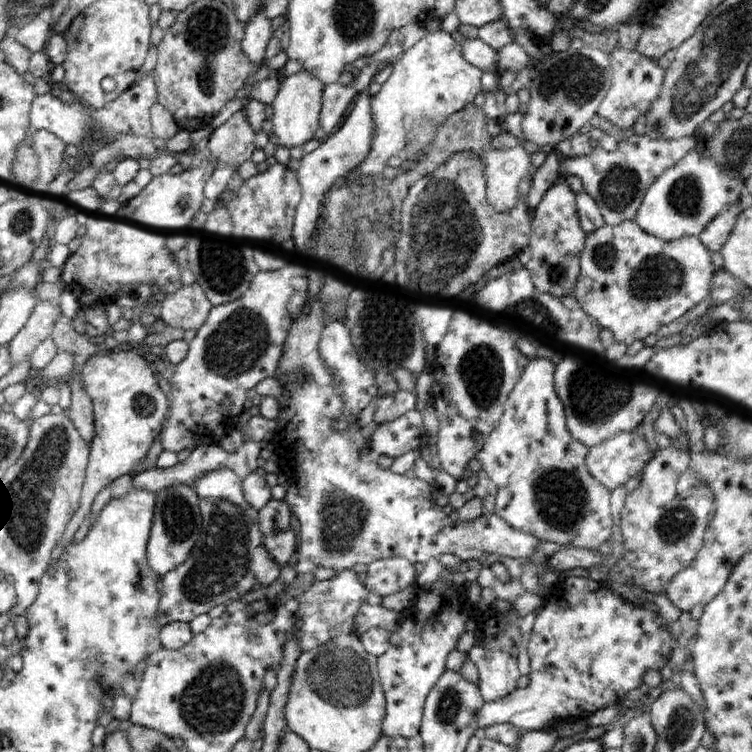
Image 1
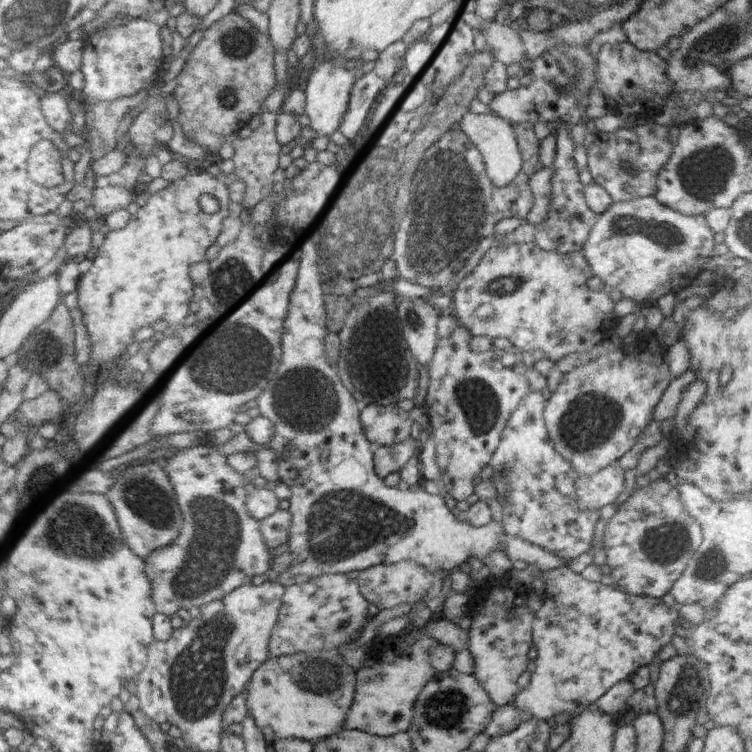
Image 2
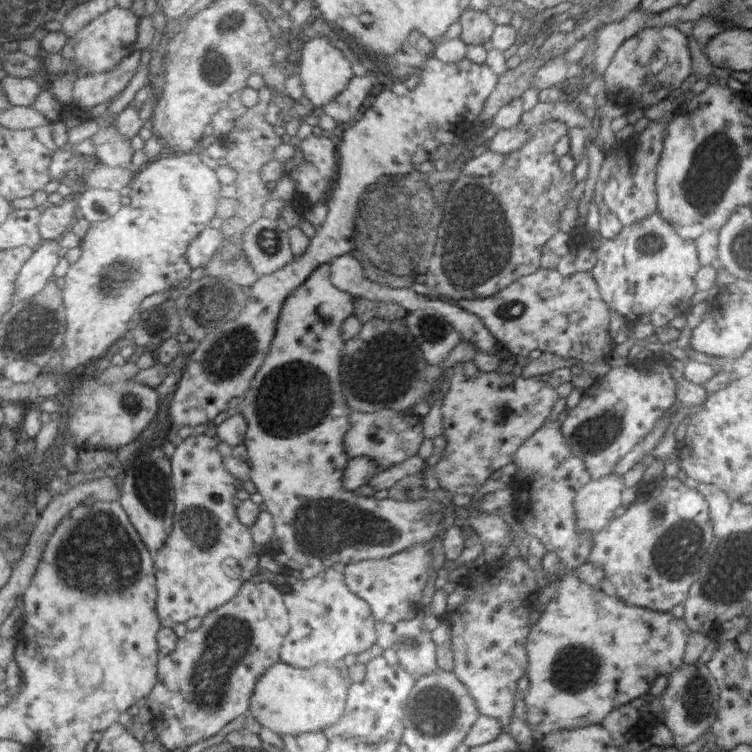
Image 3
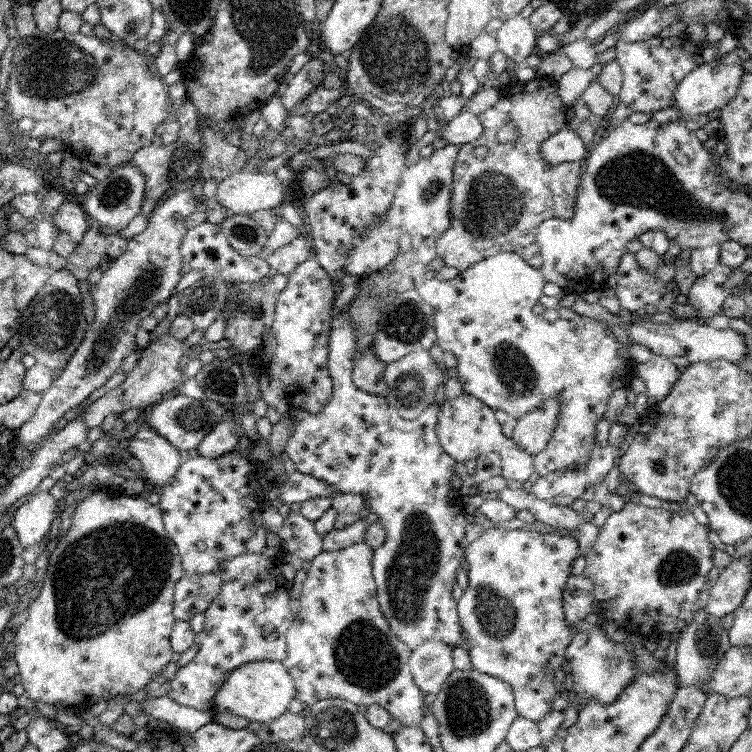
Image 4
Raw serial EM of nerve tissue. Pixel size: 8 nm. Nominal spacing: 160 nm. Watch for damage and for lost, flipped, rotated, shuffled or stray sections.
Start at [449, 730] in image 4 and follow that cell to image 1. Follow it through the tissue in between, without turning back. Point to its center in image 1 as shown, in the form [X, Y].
[449, 720]

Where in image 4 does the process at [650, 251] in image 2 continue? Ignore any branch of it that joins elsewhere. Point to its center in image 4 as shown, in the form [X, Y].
[636, 289]

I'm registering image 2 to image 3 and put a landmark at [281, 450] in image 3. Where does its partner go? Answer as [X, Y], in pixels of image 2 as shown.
[311, 448]

